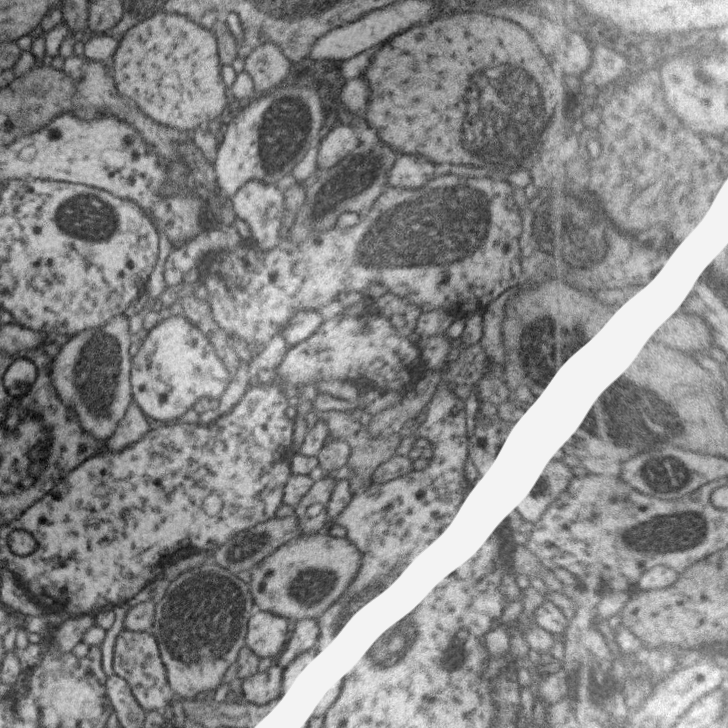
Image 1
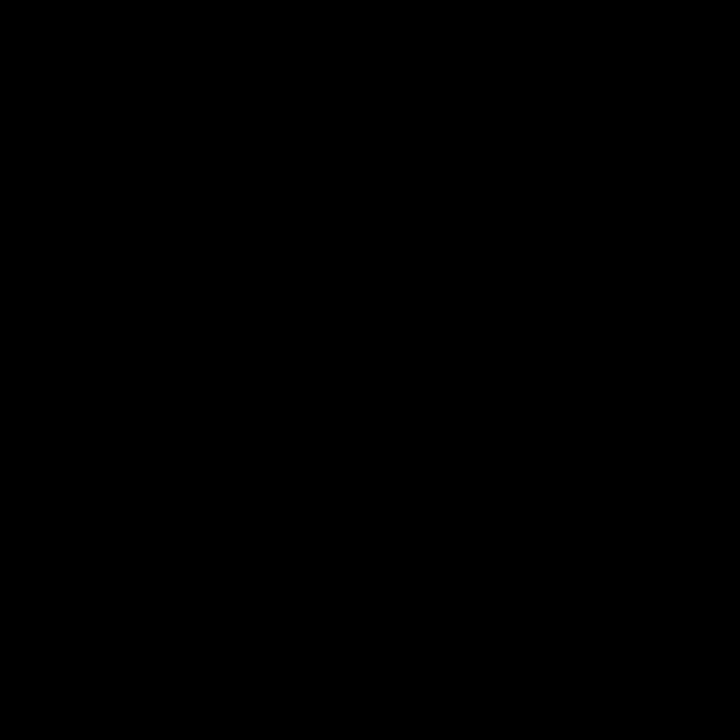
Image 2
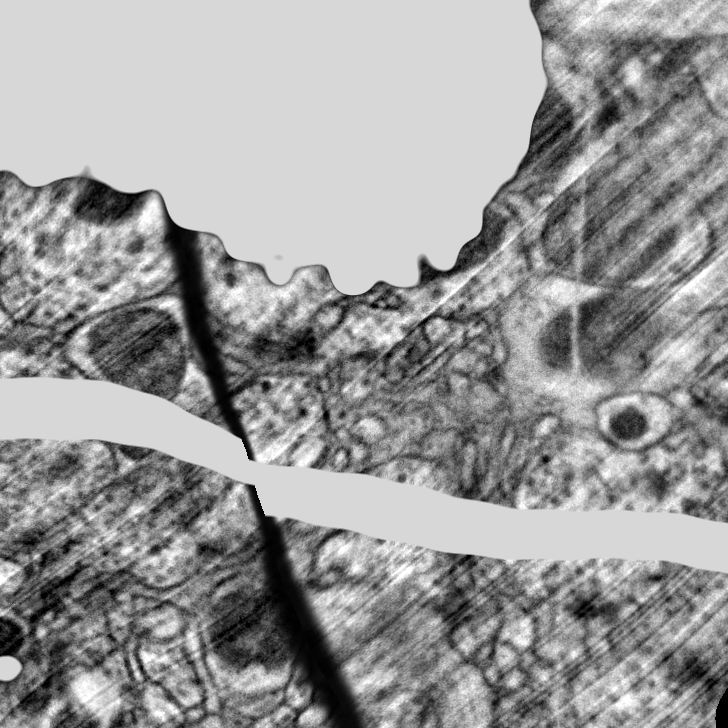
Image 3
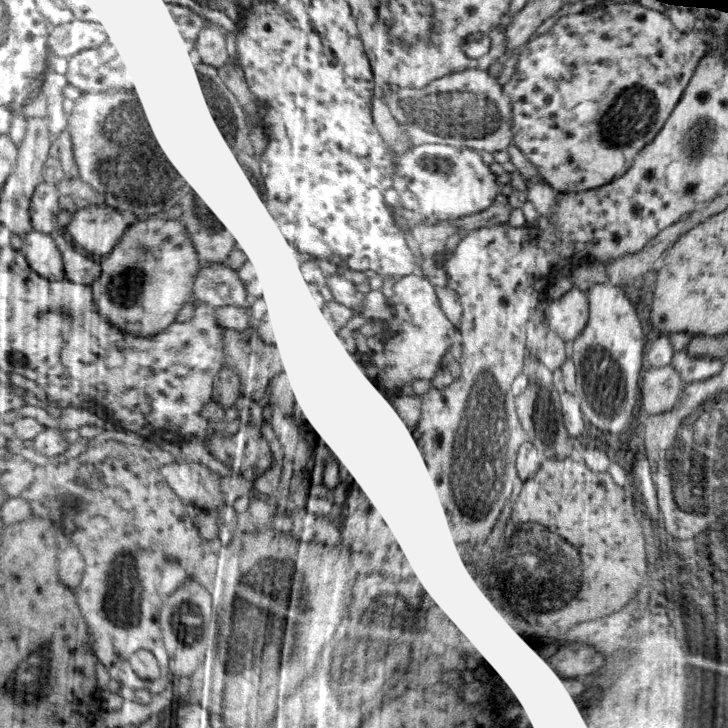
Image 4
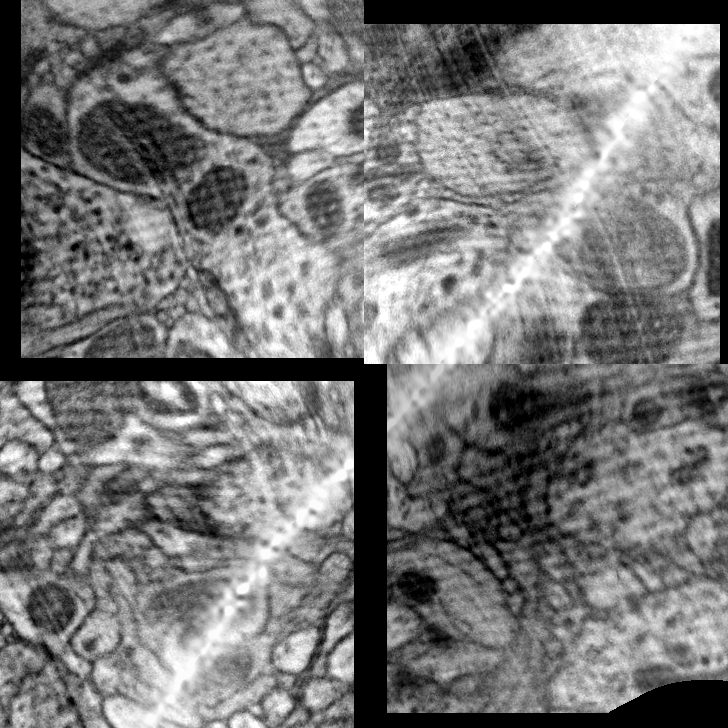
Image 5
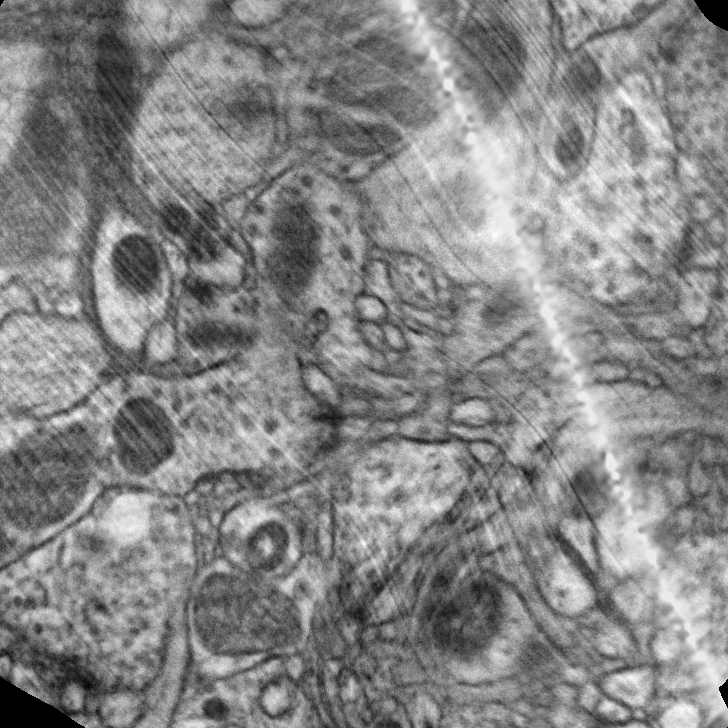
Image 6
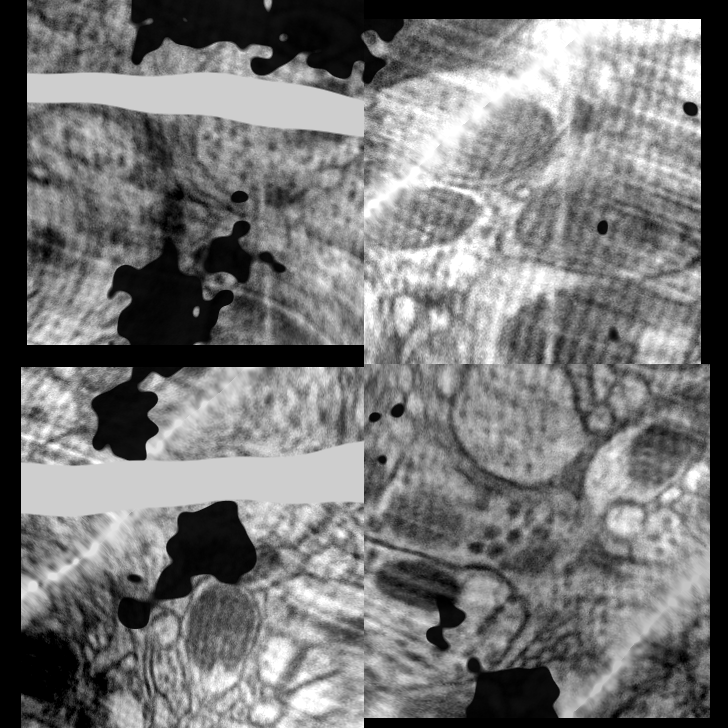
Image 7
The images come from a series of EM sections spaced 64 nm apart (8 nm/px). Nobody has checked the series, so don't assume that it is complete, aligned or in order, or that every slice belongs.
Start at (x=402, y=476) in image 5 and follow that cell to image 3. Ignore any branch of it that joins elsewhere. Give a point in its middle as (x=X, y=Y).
(x=365, y=427)

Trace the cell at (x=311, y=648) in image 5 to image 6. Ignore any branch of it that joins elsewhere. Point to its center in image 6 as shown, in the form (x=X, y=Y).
(x=566, y=590)

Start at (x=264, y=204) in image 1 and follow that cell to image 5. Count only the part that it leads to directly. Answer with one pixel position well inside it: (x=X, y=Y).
(x=304, y=165)

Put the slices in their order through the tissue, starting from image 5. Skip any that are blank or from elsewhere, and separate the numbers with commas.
5, 6, 3, 7, 4, 1

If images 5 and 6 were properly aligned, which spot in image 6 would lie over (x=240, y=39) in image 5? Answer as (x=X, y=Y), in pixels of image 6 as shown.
(x=5, y=348)

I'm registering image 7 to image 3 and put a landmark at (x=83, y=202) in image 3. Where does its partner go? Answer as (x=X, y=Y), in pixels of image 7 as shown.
(x=390, y=583)

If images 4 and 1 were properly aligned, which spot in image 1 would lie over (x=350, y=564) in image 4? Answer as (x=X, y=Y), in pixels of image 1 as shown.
(x=512, y=282)

